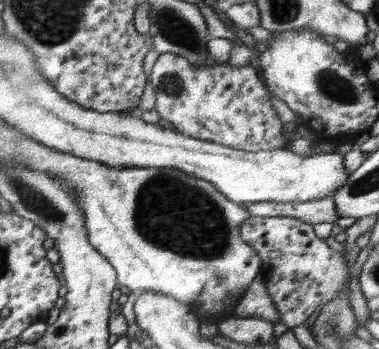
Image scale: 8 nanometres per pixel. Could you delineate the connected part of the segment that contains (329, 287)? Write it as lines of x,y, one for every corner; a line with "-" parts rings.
251,215
239,226
239,237
261,257
267,292
288,328
300,326
329,300
339,297
339,289
349,277
343,253
331,249
315,235
312,224
299,218

